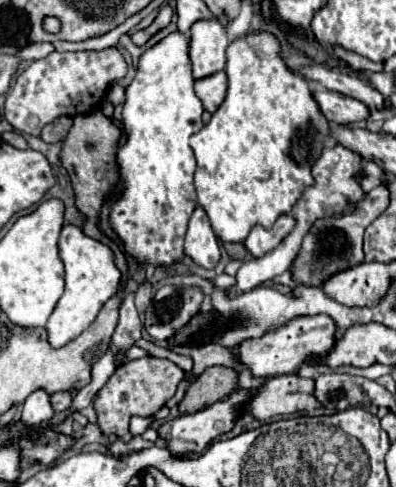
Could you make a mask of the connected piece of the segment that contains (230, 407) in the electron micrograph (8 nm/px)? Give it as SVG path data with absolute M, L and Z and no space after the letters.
M235 389L229 397L209 405L203 411L197 411L197 413L191 413L191 415L187 413L187 415L181 415L181 417L161 425L159 427L159 435L167 441L167 449L173 455L201 453L213 439L217 439L223 433L229 433L235 427L235 421L241 415L241 411L245 409L245 405L249 403L249 397L253 397L253 391L249 391L249 389Z

